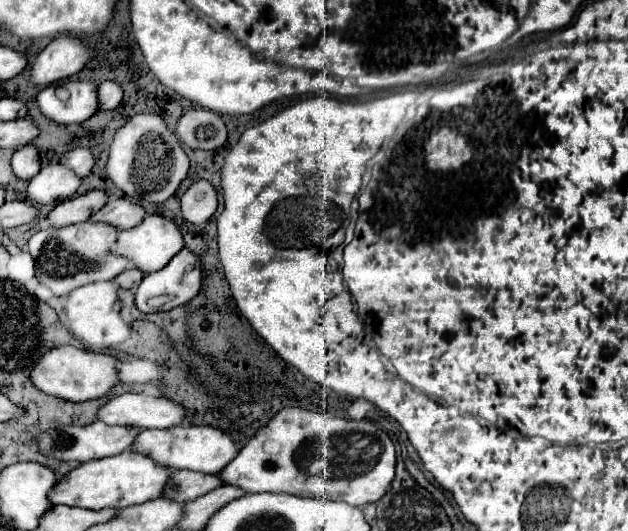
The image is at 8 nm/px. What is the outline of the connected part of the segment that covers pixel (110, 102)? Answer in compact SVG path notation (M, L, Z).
M106 80L98 86L100 110L112 110L122 102L122 86L116 80Z

